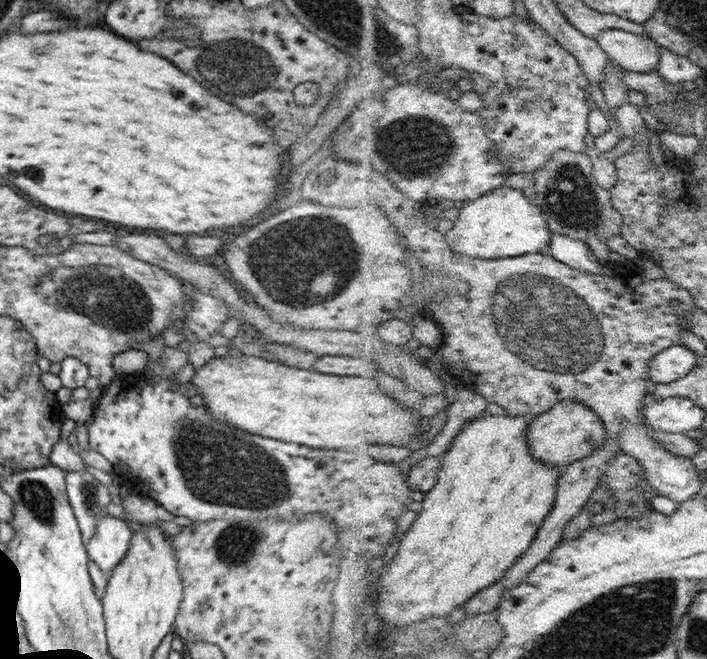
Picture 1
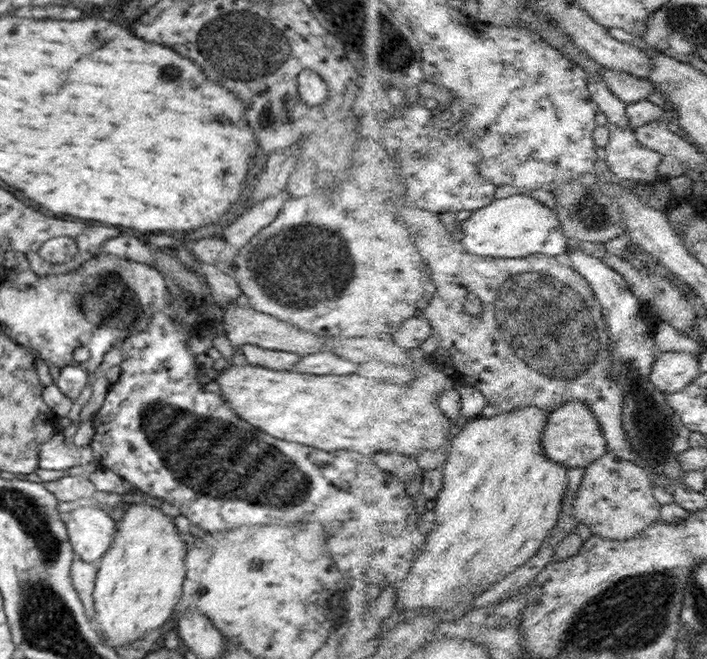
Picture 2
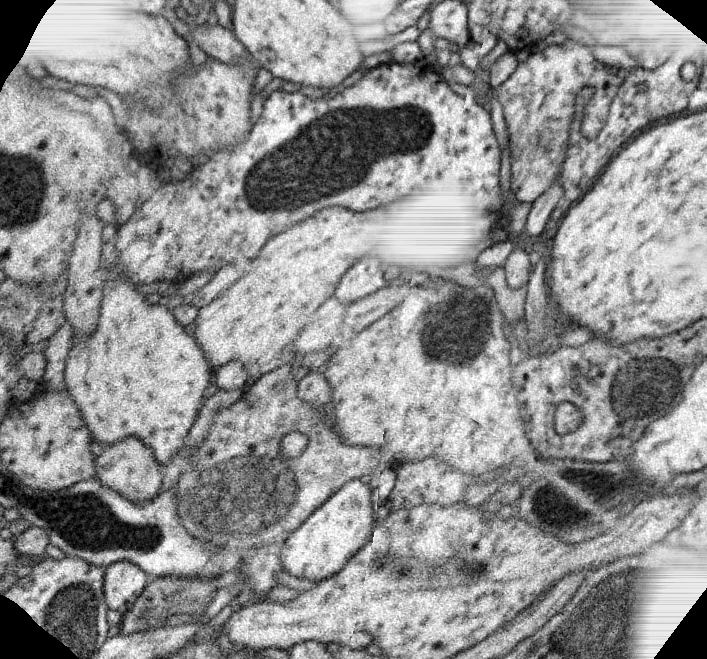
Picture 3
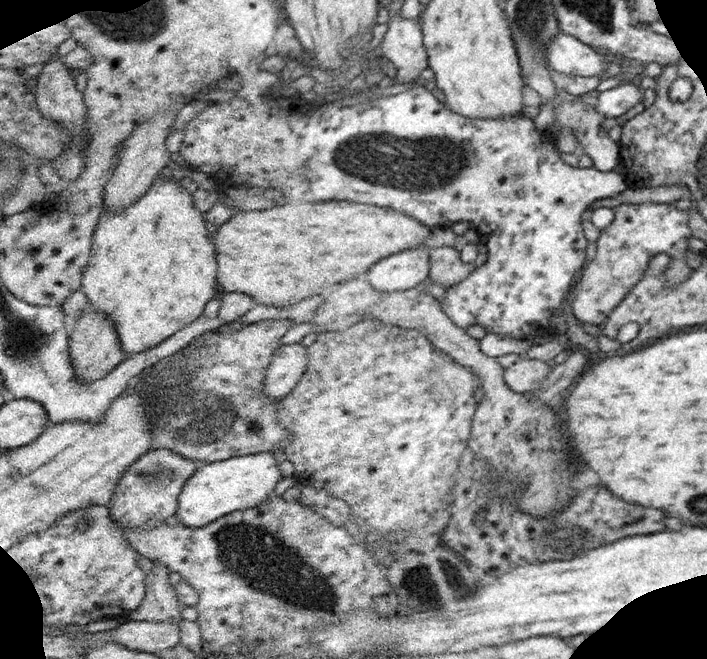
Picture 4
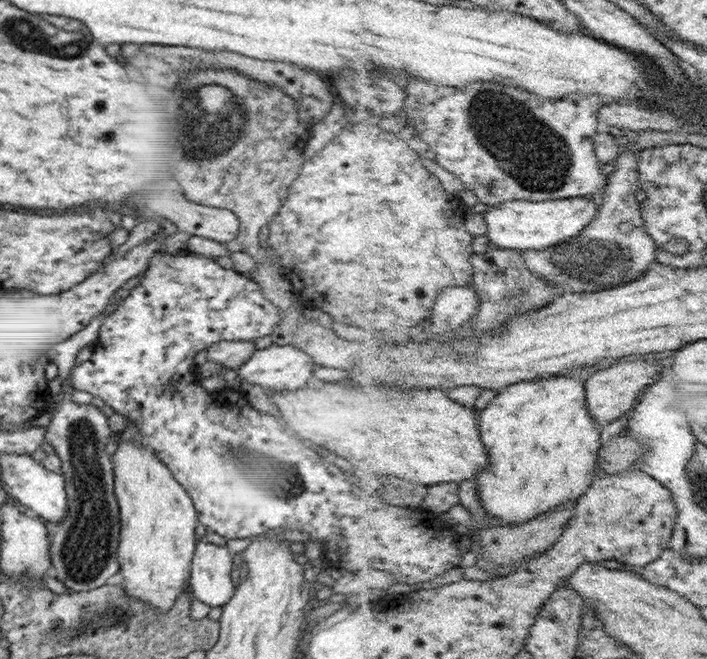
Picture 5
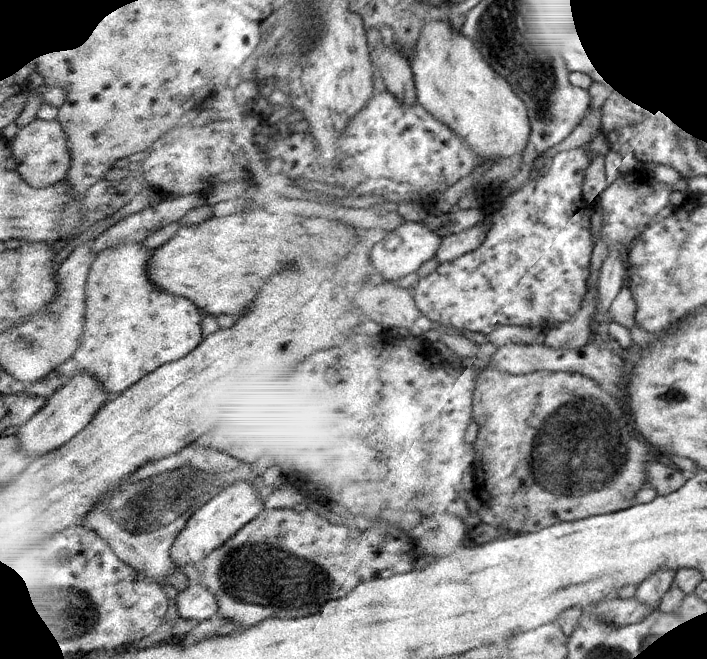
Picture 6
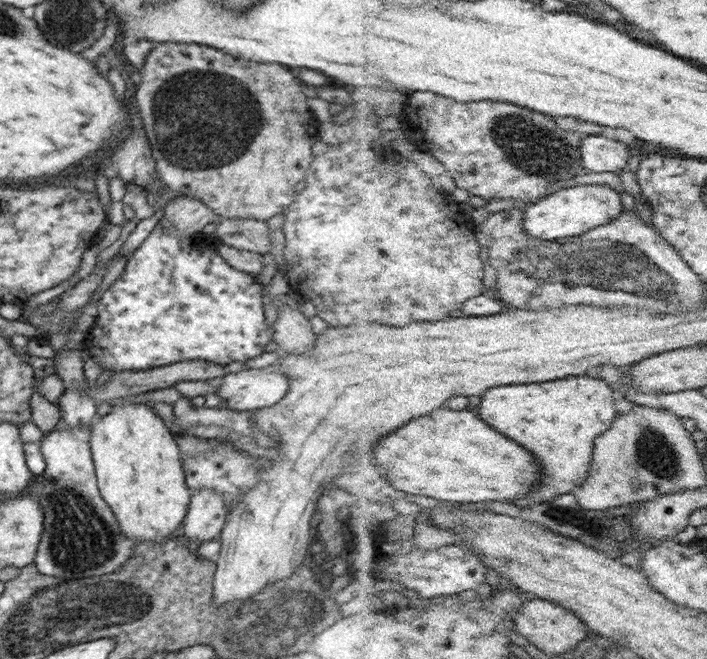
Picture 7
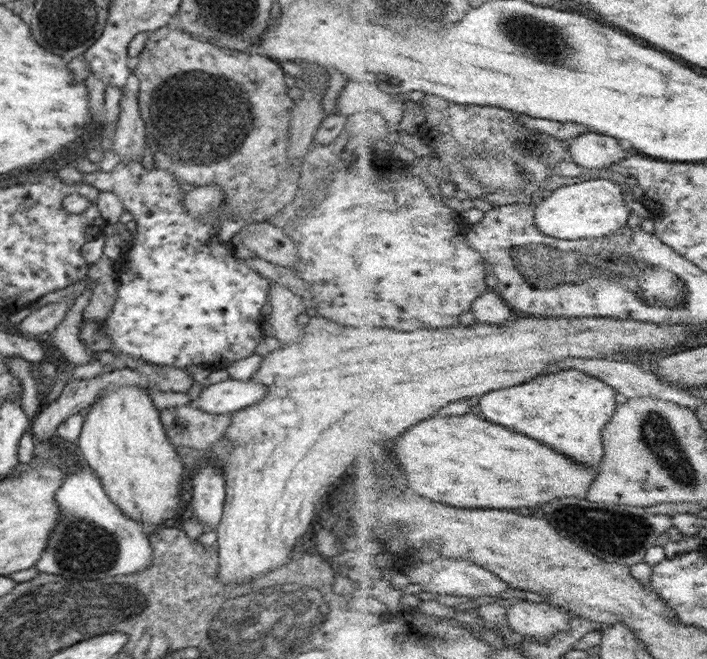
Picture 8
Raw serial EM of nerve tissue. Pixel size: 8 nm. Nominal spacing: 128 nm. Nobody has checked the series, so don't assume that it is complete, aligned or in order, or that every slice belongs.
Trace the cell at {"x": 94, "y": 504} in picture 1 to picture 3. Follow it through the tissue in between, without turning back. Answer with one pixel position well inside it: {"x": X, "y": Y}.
{"x": 407, "y": 13}

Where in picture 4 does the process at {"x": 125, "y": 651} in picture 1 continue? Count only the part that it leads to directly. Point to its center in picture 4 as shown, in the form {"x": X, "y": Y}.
{"x": 472, "y": 53}

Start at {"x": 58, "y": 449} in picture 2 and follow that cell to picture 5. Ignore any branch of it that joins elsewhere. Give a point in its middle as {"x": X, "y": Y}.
{"x": 29, "y": 441}

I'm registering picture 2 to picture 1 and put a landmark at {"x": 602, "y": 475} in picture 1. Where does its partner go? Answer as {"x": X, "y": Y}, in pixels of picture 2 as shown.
{"x": 596, "y": 482}

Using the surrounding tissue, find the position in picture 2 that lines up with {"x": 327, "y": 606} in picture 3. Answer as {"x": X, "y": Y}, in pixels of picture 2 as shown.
{"x": 582, "y": 187}

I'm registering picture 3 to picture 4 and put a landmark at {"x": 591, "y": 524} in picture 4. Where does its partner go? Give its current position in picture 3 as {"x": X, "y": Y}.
{"x": 658, "y": 360}

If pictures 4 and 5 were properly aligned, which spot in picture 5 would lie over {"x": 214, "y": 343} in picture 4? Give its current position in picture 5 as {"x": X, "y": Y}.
{"x": 492, "y": 367}

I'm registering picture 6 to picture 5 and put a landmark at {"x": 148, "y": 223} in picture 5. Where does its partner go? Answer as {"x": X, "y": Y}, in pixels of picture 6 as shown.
{"x": 591, "y": 333}

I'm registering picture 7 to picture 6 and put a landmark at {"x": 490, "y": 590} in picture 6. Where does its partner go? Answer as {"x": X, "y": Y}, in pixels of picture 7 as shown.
{"x": 349, "y": 32}

